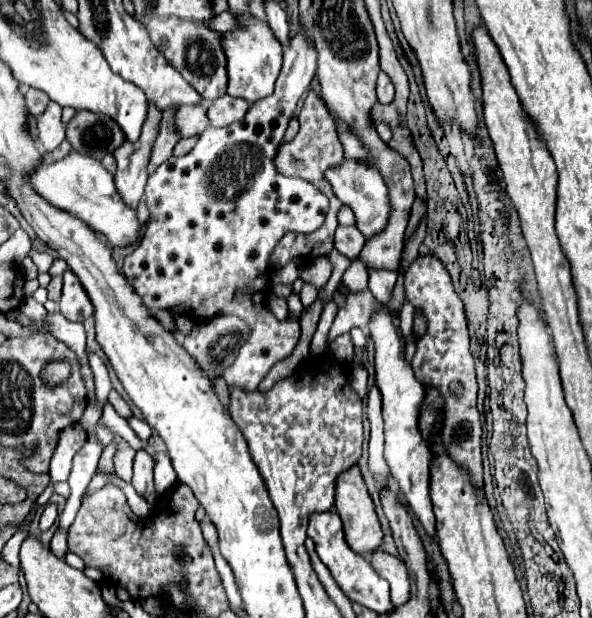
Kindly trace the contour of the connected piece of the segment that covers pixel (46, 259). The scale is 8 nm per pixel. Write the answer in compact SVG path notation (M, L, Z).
M32 250L30 256L32 256L34 264L38 266L38 272L48 272L50 266L52 266L52 262L54 262L52 254L48 254L48 252L34 252L34 250Z

